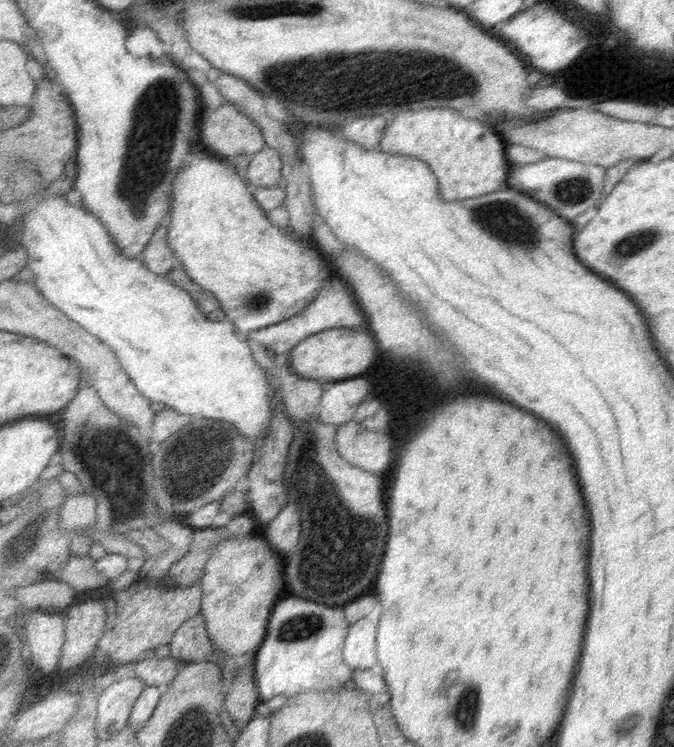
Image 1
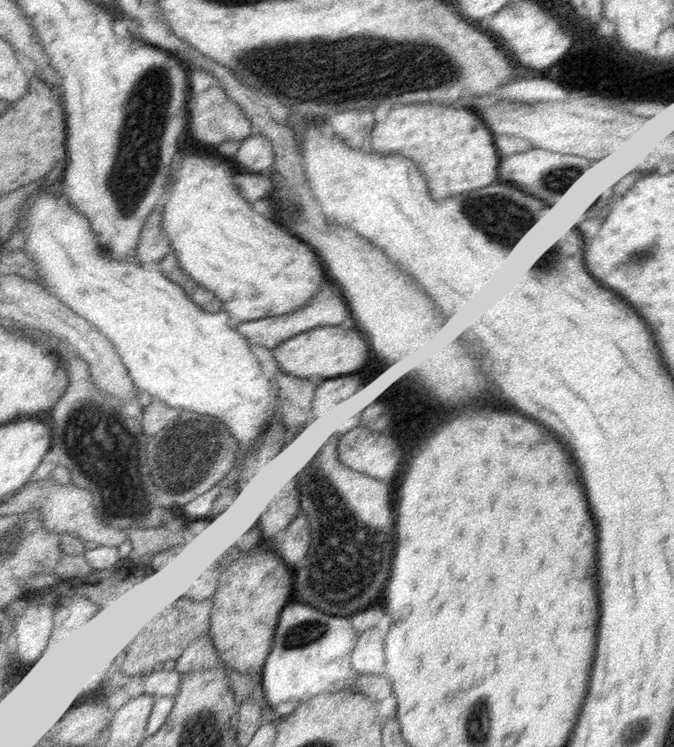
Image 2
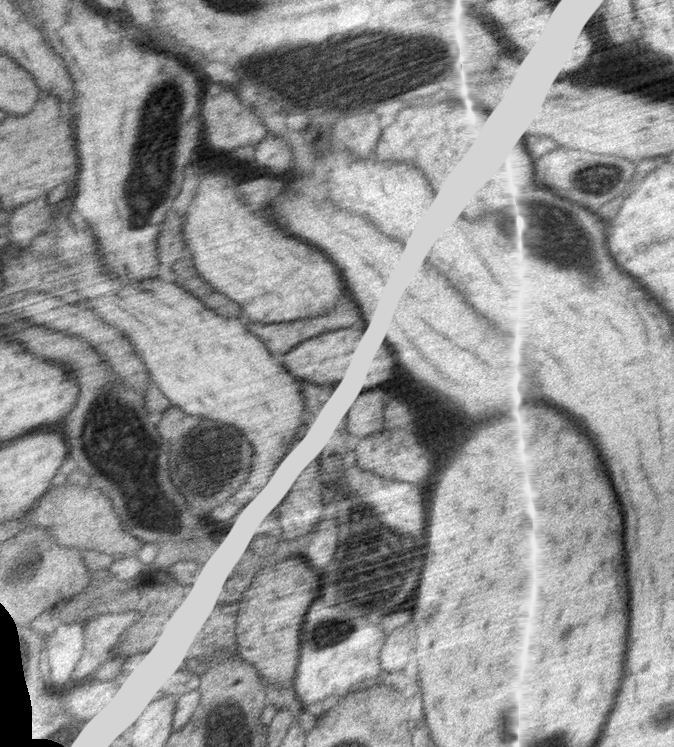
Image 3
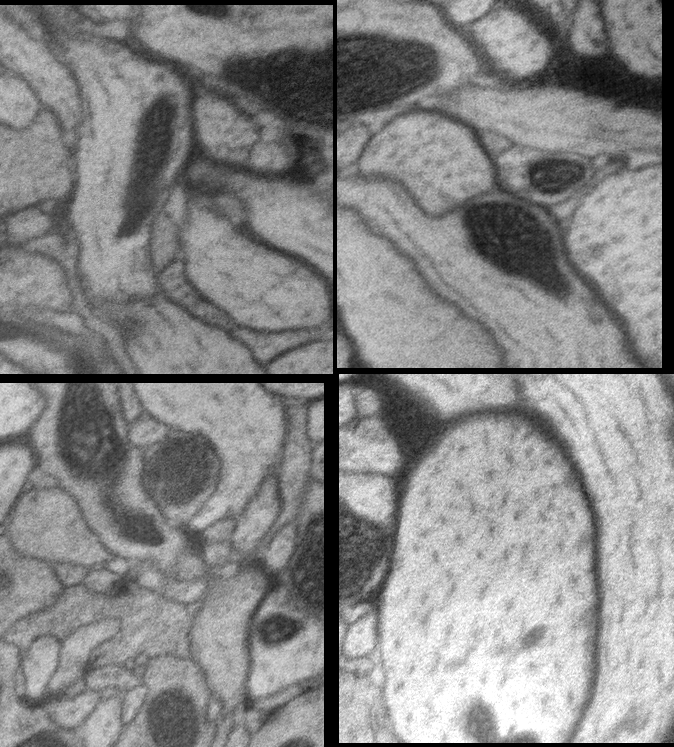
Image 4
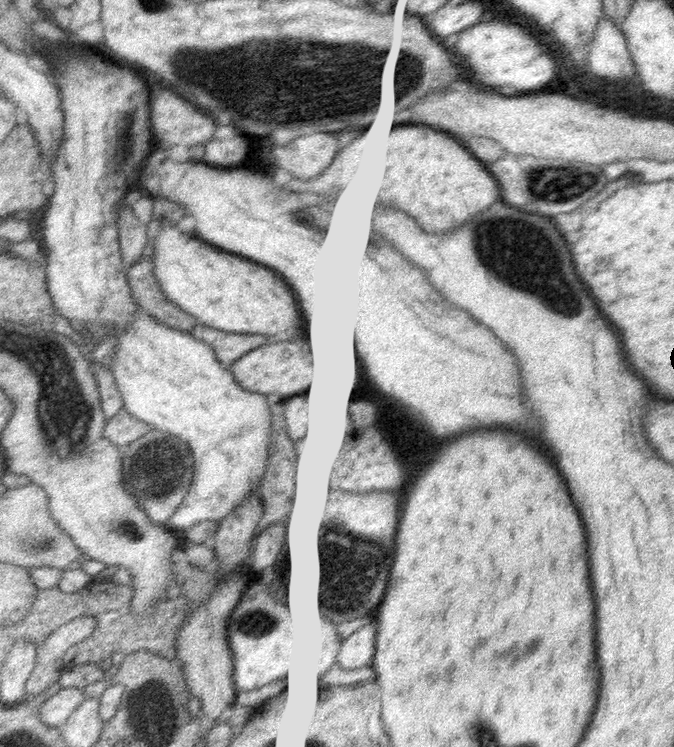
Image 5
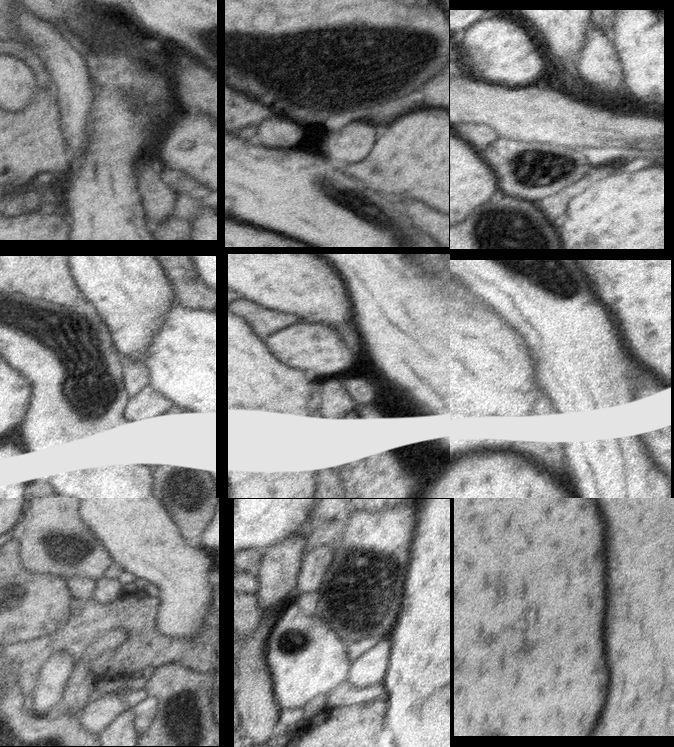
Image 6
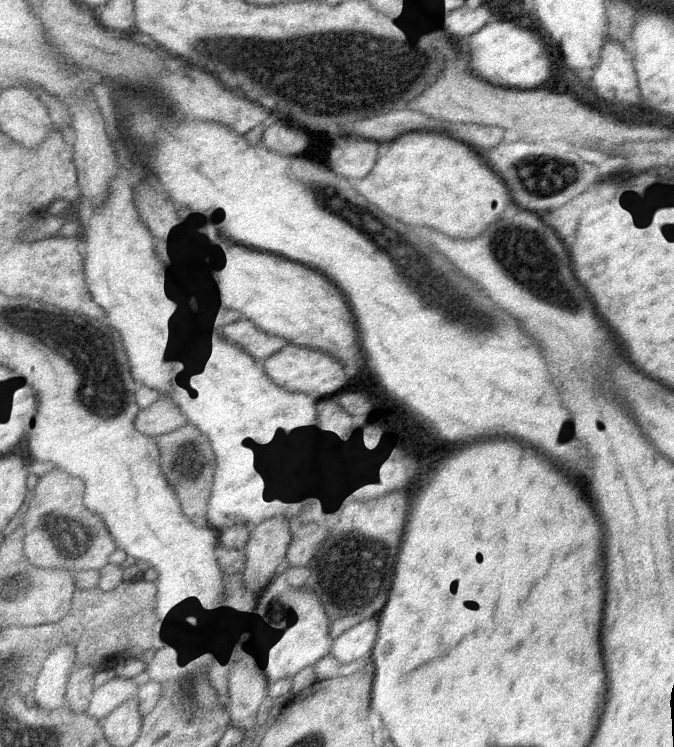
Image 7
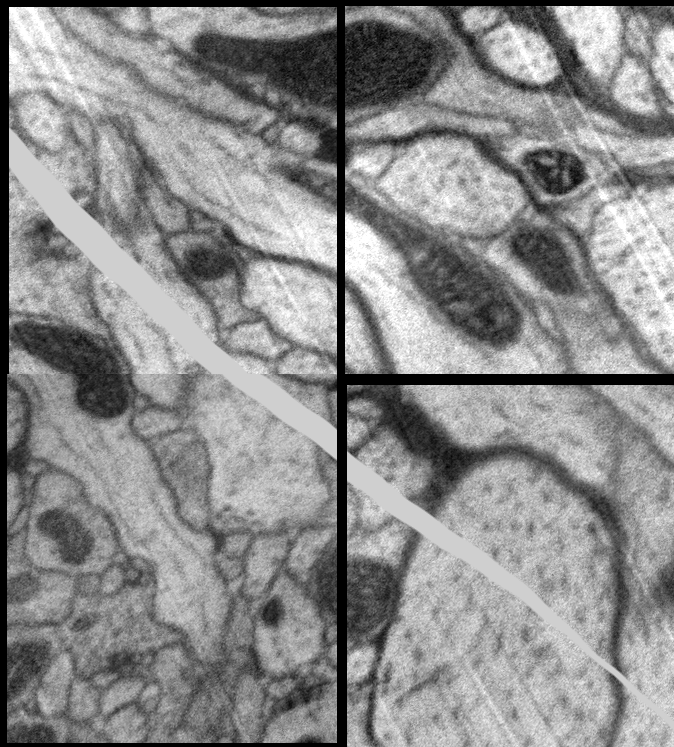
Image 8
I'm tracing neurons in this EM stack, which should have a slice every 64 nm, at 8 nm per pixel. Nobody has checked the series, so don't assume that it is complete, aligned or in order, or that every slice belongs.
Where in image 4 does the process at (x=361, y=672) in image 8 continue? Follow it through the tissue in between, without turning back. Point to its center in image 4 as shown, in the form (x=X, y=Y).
(x=361, y=642)

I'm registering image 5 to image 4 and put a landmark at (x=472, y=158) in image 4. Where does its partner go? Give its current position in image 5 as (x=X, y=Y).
(x=469, y=169)

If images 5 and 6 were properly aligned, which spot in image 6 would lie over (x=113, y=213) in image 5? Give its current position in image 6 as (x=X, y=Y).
(x=139, y=180)

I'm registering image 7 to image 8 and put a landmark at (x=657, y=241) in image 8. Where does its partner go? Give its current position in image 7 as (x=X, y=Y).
(x=638, y=248)

